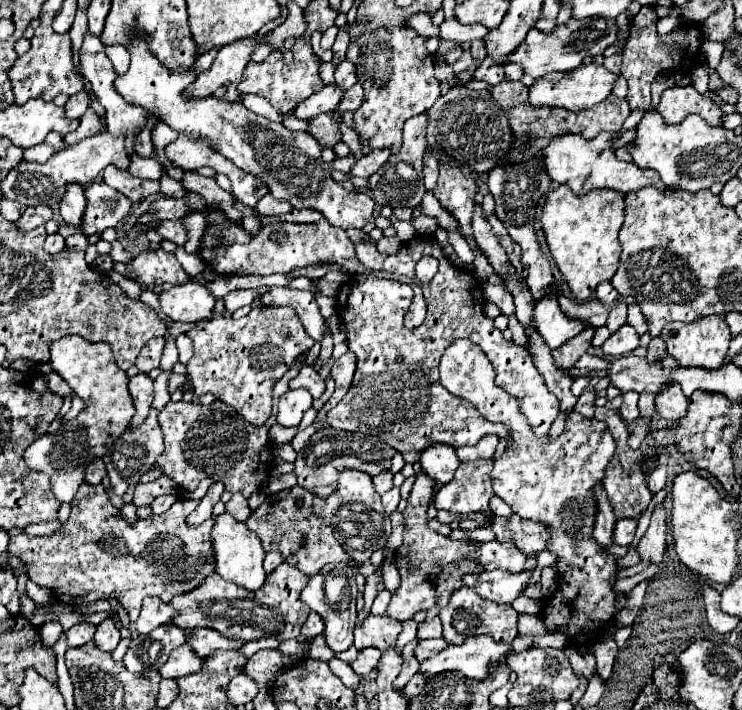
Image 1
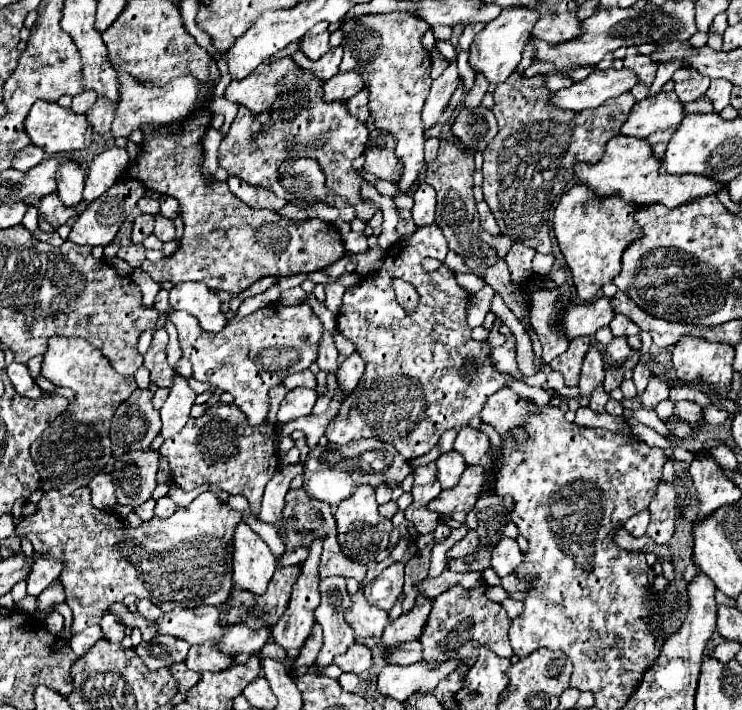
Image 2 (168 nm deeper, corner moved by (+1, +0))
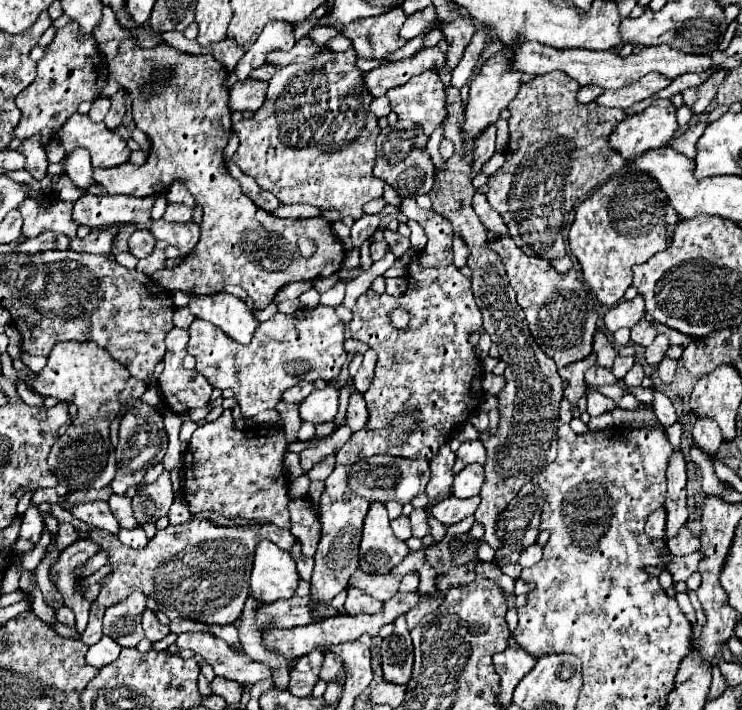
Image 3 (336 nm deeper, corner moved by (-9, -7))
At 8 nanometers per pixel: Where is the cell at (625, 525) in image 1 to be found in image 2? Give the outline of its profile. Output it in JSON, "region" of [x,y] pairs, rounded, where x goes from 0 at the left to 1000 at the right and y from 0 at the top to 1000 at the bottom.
{"region":[[[865,718],[865,721],[860,721],[857,727],[849,727],[849,732],[844,732],[841,744],[844,744],[852,755],[868,755],[871,741],[873,741],[873,732],[876,732],[876,721],[873,721],[873,718]]]}

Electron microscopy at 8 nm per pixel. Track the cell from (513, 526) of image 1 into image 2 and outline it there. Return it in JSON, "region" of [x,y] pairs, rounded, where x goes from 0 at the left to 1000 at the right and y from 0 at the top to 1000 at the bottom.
{"region":[[[631,746],[631,752],[628,752],[620,763],[615,763],[615,766],[606,772],[604,786],[623,786],[623,783],[639,780],[639,777],[647,775],[647,772],[650,772],[650,761],[647,761],[647,755],[642,755],[639,746]]]}

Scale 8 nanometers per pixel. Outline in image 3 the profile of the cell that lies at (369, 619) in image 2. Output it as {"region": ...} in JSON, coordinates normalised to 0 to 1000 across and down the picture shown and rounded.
{"region":[[[469,827],[466,830],[469,838],[466,838],[466,849],[464,849],[464,858],[469,866],[485,866],[485,863],[509,863],[515,861],[515,849],[507,846],[504,841],[493,838],[491,832],[480,830],[480,827]]]}

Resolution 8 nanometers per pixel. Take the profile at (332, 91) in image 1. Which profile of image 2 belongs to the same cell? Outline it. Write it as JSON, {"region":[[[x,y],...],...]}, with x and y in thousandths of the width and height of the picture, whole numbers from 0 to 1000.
{"region":[[[464,101],[464,104],[447,107],[445,113],[437,113],[434,138],[437,144],[466,144],[488,124],[491,124],[491,115],[482,101]]]}

